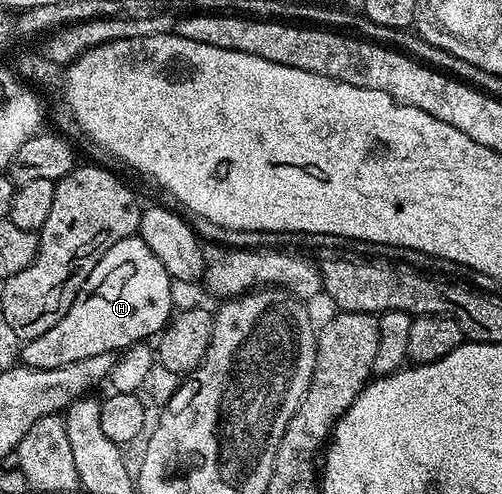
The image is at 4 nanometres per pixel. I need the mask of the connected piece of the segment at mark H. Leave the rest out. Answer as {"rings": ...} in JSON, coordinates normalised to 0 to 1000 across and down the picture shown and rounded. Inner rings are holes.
{"rings":[[[273,476],[239,484],[239,492],[225,496],[199,524],[199,532],[183,540],[143,621],[135,621],[135,630],[112,654],[112,662],[88,670],[88,678],[42,700],[42,737],[56,739],[62,747],[110,747],[145,731],[175,727],[175,719],[233,717],[263,698],[313,684],[343,640],[339,615],[347,609],[347,593],[339,587],[339,577],[343,579],[343,565],[335,549],[327,549],[327,532],[319,532],[319,524],[303,516],[303,500],[295,500],[295,492],[287,492]]]}

